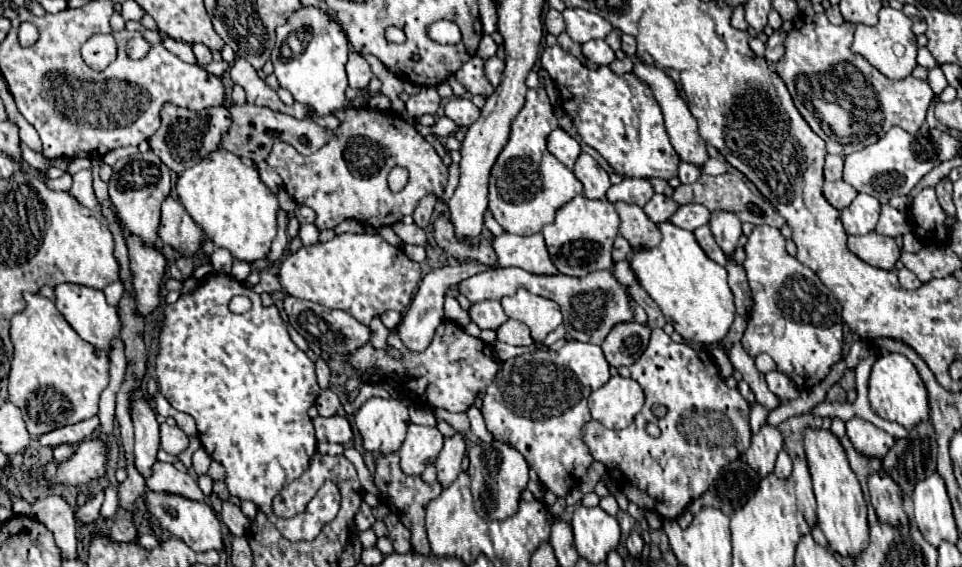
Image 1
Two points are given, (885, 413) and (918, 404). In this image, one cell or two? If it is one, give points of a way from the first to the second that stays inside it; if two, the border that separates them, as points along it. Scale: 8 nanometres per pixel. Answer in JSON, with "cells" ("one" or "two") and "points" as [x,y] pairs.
{"cells":"one","points":[[906,408]]}

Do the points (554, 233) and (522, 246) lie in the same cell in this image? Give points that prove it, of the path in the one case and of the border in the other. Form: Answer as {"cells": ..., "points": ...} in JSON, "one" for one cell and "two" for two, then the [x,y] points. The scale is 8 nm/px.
{"cells":"two","points":[[541,232],[544,236],[548,253],[551,255],[551,260],[554,260],[555,268],[558,268],[559,274]]}

